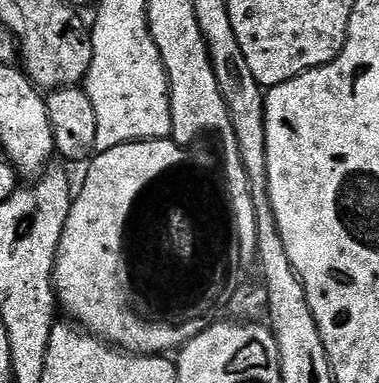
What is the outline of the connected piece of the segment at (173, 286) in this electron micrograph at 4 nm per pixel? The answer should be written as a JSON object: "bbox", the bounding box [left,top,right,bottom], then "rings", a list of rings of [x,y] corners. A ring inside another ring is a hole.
{"bbox":[54,138,226,356],"rings":[[[173,138],[125,143],[116,149],[97,152],[89,160],[90,168],[86,171],[82,188],[79,191],[77,188],[73,196],[58,246],[58,259],[54,263],[54,290],[61,310],[63,307],[71,315],[67,316],[85,327],[91,335],[136,355],[165,356],[185,347],[189,339],[206,328],[206,319],[214,315],[214,307],[218,307],[218,299],[222,299],[222,287],[226,287],[226,255],[222,255],[222,227],[226,227],[226,219],[222,219],[222,199],[214,199],[214,195],[178,195],[178,191],[154,191],[154,187],[158,187],[158,179],[162,179],[162,171],[166,171],[166,167],[182,164],[185,152]]]}

